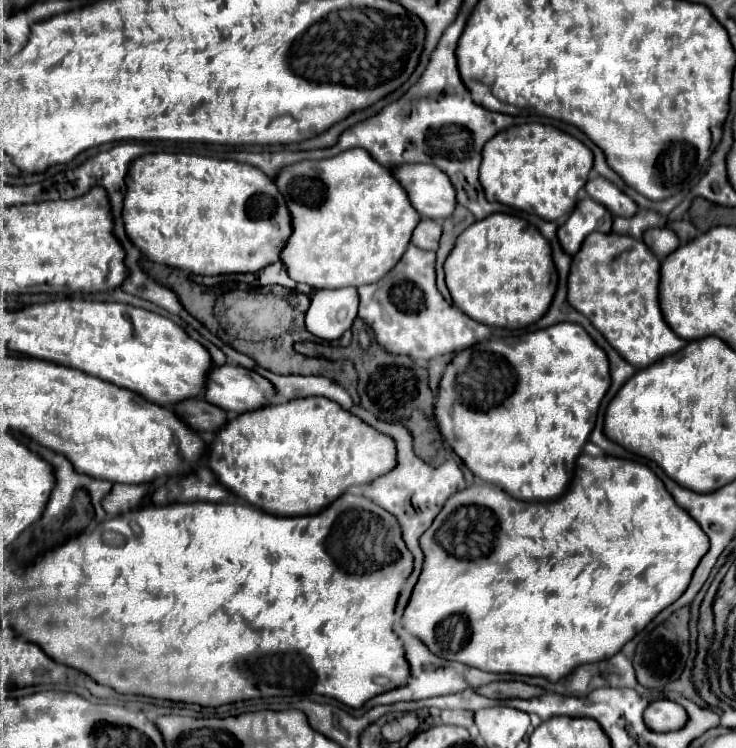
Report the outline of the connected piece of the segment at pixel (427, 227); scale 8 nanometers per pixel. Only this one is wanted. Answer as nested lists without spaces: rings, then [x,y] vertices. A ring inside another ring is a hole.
[[[421,219],[419,225],[413,231],[411,243],[419,249],[427,249],[427,251],[437,251],[439,249],[439,239],[441,239],[441,223],[439,221],[431,221],[431,219]]]

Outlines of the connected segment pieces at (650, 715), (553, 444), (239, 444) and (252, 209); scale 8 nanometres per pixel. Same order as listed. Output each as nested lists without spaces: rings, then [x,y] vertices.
[[[659,699],[649,703],[649,707],[645,709],[645,721],[653,731],[675,731],[683,729],[683,725],[689,721],[689,715],[679,703]]]
[[[557,323],[517,337],[493,337],[455,355],[435,397],[435,417],[445,441],[475,477],[497,483],[521,501],[553,501],[567,493],[571,485],[575,461],[589,441],[599,403],[609,385],[607,353],[581,325]]]
[[[305,397],[299,401],[289,401],[287,405],[267,405],[263,409],[233,417],[211,443],[207,461],[219,481],[237,497],[265,513],[295,517],[317,515],[349,487],[369,485],[377,477],[387,475],[397,465],[397,449],[389,435],[359,421],[357,415],[345,411],[339,403],[323,397]]]
[[[151,153],[131,163],[123,219],[127,235],[149,261],[195,275],[259,273],[267,265],[281,261],[281,251],[293,233],[285,197],[263,171],[247,163],[185,153]]]

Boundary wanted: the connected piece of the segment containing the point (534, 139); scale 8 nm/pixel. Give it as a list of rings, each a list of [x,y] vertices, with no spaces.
[[[525,123],[509,127],[487,141],[479,181],[487,201],[533,213],[545,221],[557,221],[575,209],[577,191],[587,183],[591,169],[593,153],[581,141],[549,125]]]

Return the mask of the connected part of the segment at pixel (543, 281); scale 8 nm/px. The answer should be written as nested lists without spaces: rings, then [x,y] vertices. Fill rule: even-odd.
[[[493,213],[481,221],[475,221],[467,233],[457,237],[457,243],[445,261],[445,281],[453,303],[471,319],[489,327],[525,329],[527,325],[537,323],[549,311],[557,291],[557,269],[549,241],[535,225],[515,215]]]

